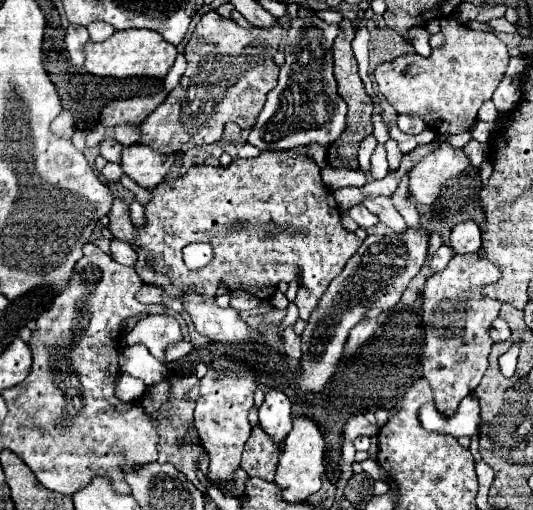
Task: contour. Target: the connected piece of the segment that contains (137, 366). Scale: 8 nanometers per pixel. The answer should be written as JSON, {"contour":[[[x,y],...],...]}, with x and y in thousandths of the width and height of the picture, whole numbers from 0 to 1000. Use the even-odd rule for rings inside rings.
{"contour":[[[248,675],[229,690],[225,725],[266,741],[274,753],[293,753],[315,733],[315,722],[293,706],[270,675]]]}

